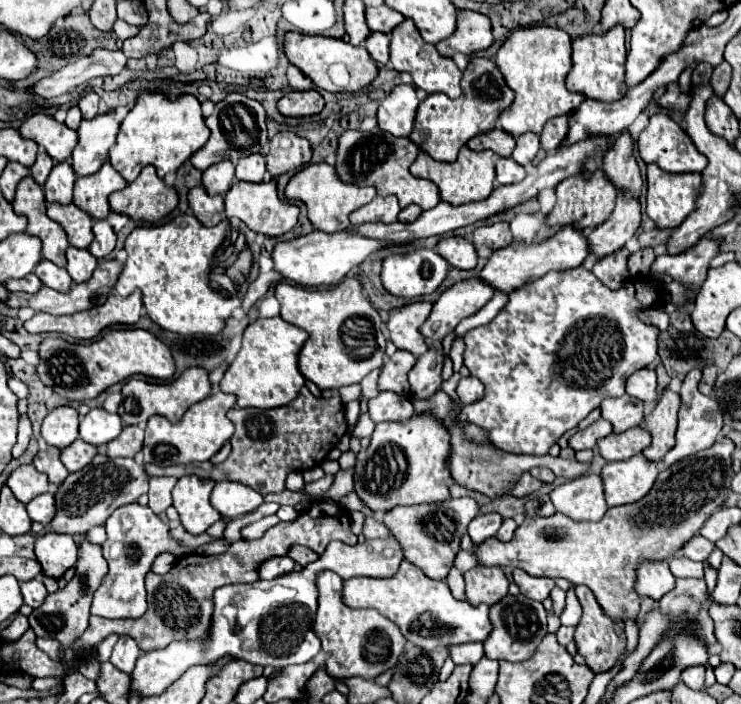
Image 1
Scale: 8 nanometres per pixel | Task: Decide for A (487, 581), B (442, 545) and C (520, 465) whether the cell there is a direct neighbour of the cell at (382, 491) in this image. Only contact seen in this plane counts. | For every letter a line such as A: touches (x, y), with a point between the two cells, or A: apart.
A: apart
B: touches (415, 504)
C: touches (451, 450)

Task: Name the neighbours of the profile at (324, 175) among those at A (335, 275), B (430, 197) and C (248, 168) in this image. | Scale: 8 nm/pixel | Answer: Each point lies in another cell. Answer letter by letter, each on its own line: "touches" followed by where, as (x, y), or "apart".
A: touches (330, 232)
B: touches (354, 182)
C: apart

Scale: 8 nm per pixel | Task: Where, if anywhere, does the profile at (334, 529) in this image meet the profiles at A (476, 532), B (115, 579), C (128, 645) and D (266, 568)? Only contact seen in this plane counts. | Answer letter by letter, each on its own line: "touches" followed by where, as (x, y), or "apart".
A: apart
B: touches (129, 617)
C: touches (134, 639)
D: touches (265, 560)

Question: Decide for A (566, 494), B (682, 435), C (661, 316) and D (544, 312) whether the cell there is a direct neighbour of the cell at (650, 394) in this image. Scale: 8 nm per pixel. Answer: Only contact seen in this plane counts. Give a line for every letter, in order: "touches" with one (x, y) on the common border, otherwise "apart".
A: apart
B: apart
C: apart
D: touches (629, 376)

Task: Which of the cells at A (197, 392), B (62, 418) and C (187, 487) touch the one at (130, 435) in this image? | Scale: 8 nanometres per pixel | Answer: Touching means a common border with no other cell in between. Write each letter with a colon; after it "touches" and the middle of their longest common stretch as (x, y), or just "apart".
A: touches (134, 424)
B: apart
C: apart

